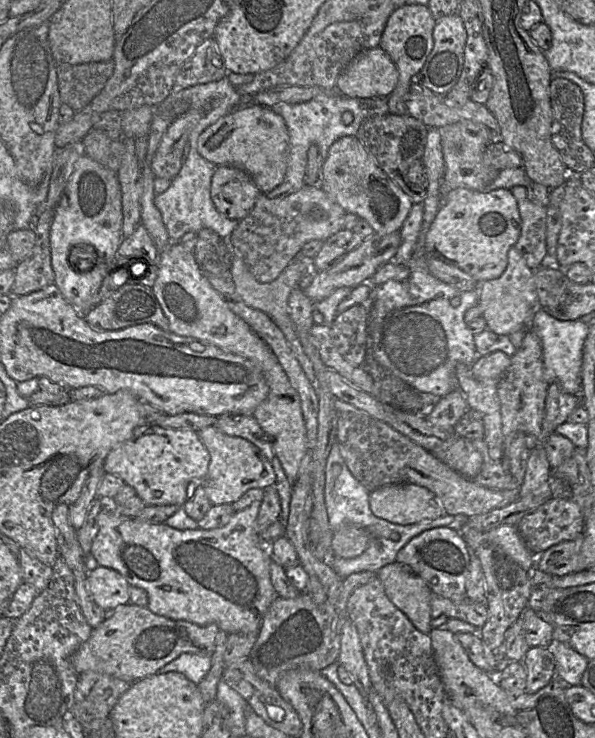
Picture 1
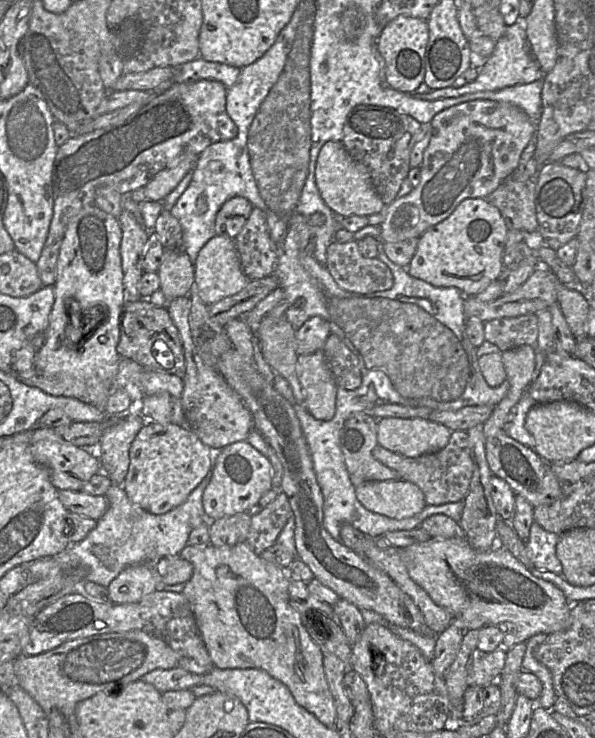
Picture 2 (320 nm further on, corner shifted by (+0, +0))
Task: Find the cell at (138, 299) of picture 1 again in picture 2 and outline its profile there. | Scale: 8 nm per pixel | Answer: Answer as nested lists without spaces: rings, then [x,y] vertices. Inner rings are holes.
[[[148,299],[127,301],[121,315],[117,352],[147,370],[176,375],[184,379],[186,362],[182,342],[166,307],[156,307]]]

